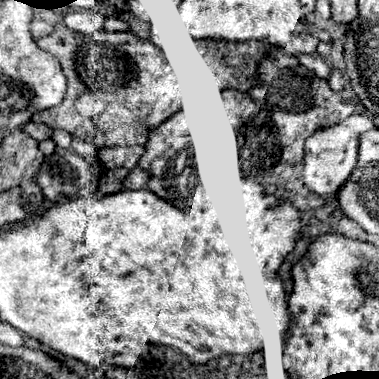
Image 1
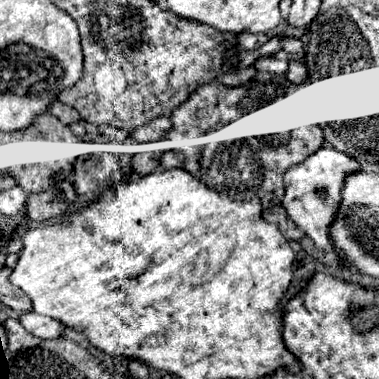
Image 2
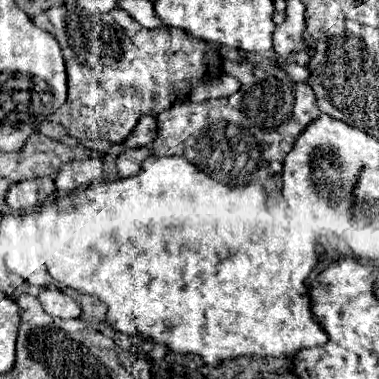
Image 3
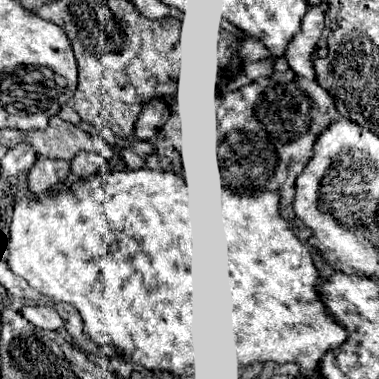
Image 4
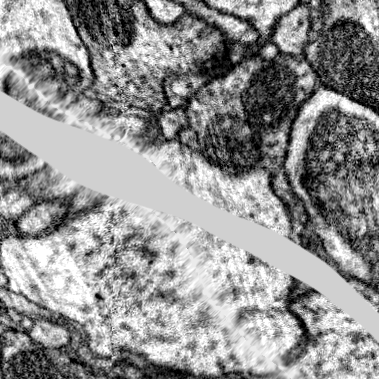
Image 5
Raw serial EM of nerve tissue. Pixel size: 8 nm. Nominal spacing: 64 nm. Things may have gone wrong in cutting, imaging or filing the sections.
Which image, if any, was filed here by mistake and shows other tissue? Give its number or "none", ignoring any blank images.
none

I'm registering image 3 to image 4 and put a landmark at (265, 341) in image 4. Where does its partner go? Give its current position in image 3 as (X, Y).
(256, 334)

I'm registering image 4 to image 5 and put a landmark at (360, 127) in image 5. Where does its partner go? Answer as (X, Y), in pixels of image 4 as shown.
(377, 160)

